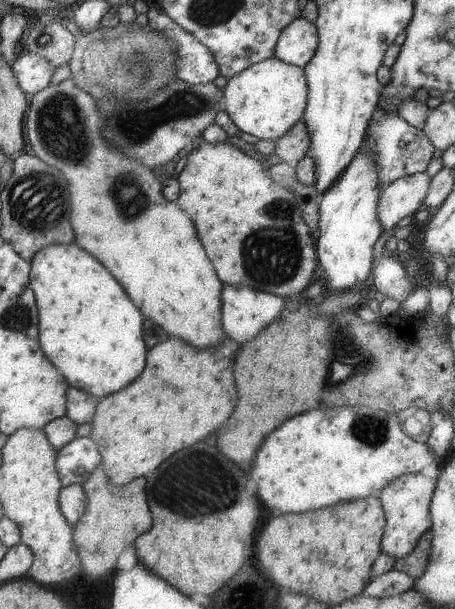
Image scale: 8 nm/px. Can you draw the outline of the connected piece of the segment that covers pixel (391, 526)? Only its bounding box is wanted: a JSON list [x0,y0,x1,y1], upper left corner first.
[377,474,436,560]

